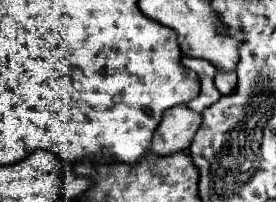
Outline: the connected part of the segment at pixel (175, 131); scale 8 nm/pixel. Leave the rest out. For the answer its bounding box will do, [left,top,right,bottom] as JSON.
[151,105,203,155]

